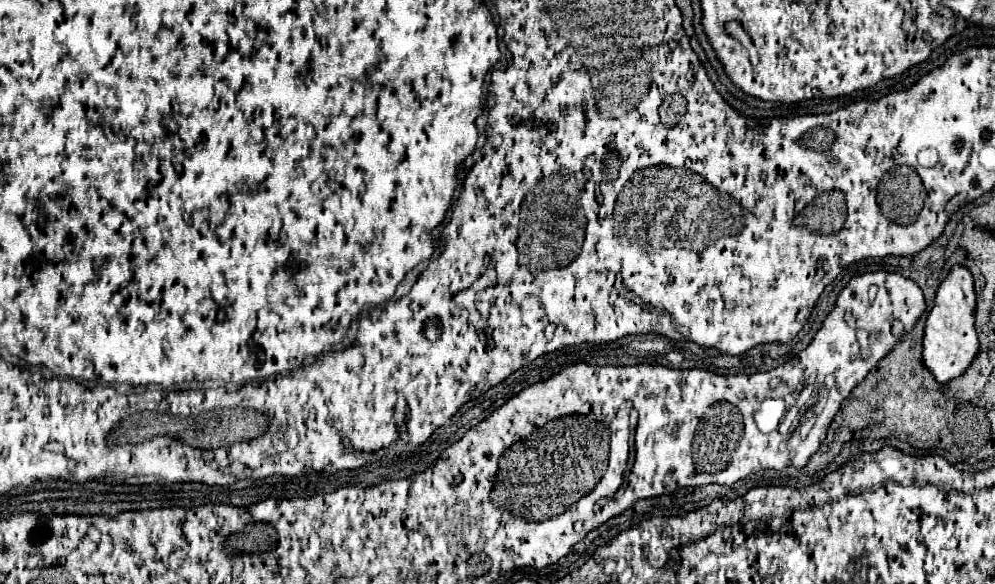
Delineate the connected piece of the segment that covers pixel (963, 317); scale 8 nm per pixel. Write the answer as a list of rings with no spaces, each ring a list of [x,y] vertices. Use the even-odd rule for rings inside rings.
[[[953,265],[949,275],[941,281],[933,299],[933,307],[925,319],[923,363],[939,383],[947,383],[949,379],[959,377],[975,359],[979,339],[973,329],[973,315],[975,315],[973,277],[967,267]]]

